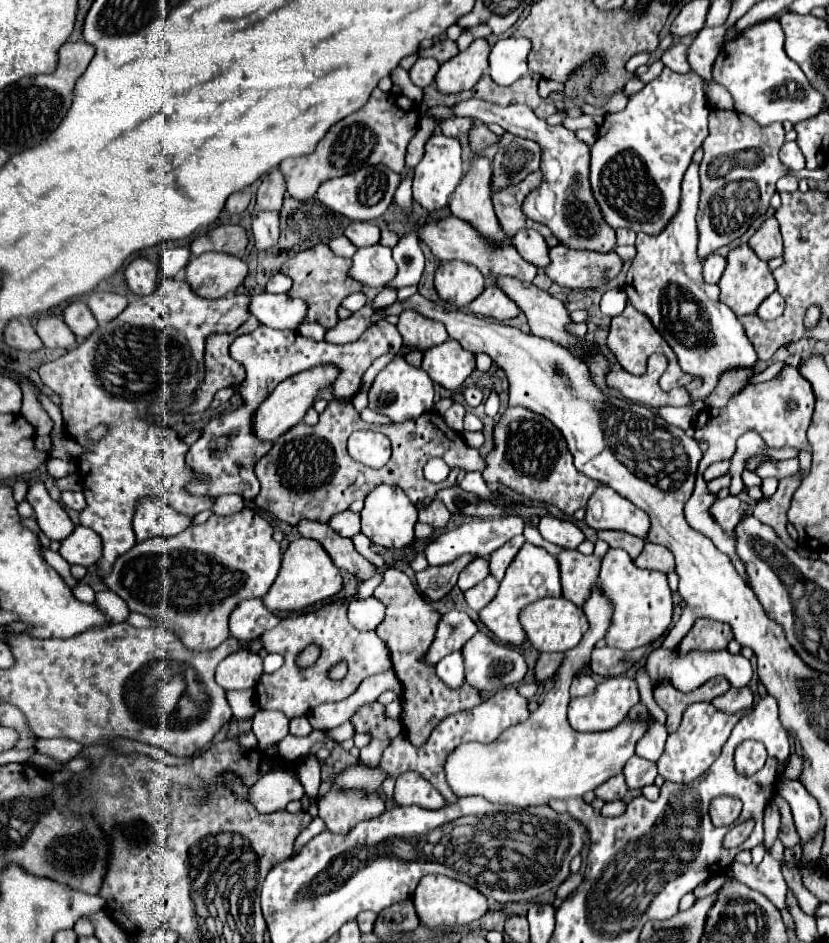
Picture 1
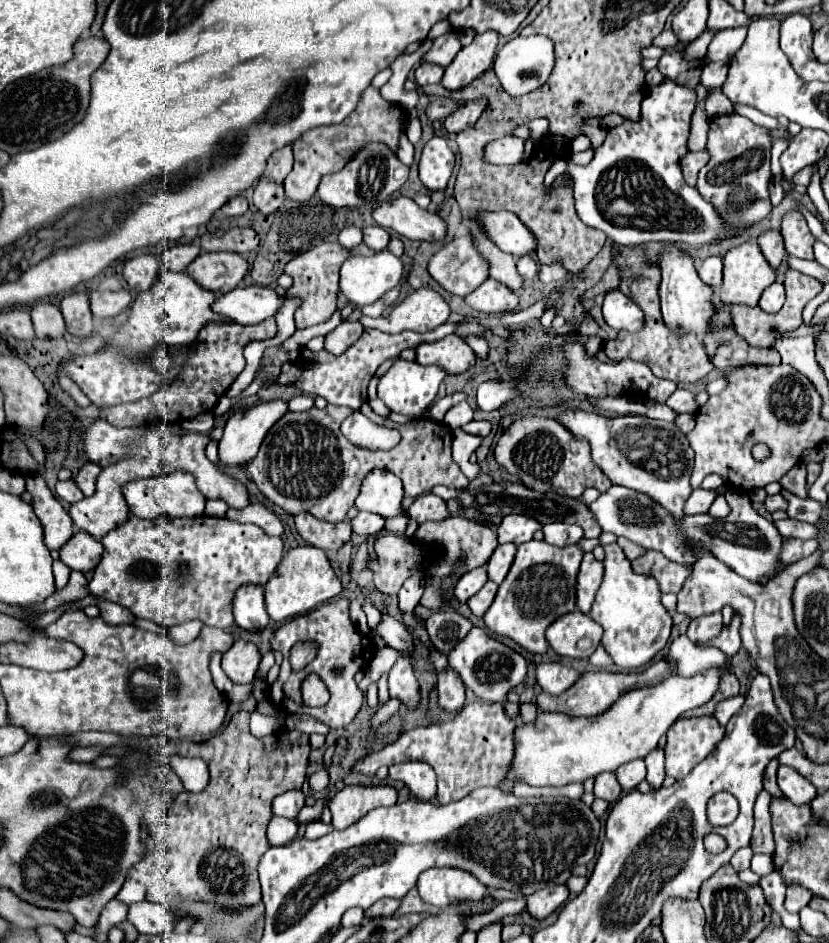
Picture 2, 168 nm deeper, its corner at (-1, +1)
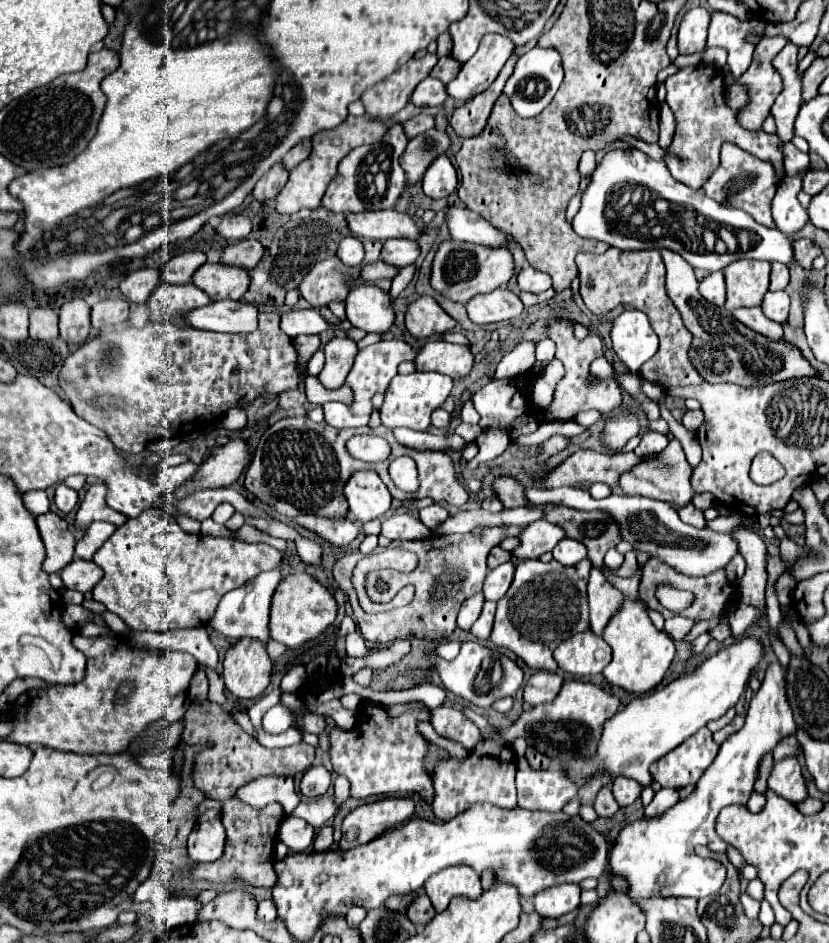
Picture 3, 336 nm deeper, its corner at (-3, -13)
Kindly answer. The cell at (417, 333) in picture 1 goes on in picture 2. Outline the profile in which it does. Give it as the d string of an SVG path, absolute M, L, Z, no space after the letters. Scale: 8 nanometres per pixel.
M421 288L379 318L363 316L361 324L365 328L379 328L389 334L399 334L403 330L431 332L447 322L449 312L451 310L441 294L431 288Z

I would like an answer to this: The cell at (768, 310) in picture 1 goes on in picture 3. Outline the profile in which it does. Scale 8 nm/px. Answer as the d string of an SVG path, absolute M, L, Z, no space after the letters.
M767 292L763 302L761 302L761 310L767 318L775 320L775 322L785 322L787 314L789 314L789 296L787 292Z

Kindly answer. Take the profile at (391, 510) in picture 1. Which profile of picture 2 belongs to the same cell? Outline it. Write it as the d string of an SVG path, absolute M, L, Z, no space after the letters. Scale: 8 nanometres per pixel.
M371 470L361 486L355 506L383 516L385 520L393 516L403 516L403 484L387 470Z

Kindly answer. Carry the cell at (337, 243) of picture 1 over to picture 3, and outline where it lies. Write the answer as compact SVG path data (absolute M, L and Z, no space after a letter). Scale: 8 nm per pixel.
M347 236L341 244L339 244L339 260L345 264L345 266L359 266L363 262L363 244L361 240L353 238L353 236Z

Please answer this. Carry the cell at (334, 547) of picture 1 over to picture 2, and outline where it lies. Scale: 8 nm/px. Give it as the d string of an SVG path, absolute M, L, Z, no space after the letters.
M303 512L295 516L295 526L307 544L321 550L339 550L343 544L347 544L347 540L351 540L351 526L347 520L331 524Z

